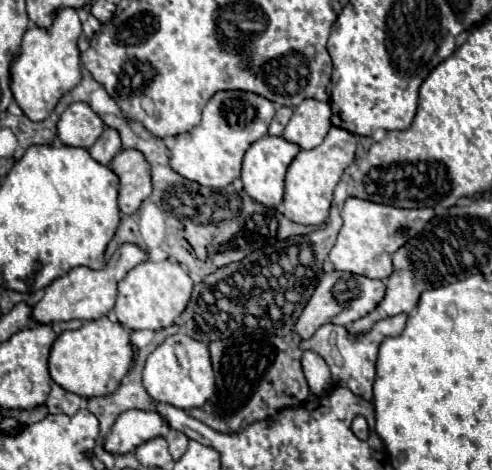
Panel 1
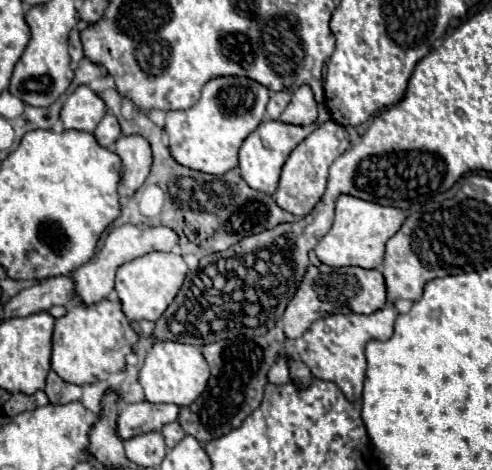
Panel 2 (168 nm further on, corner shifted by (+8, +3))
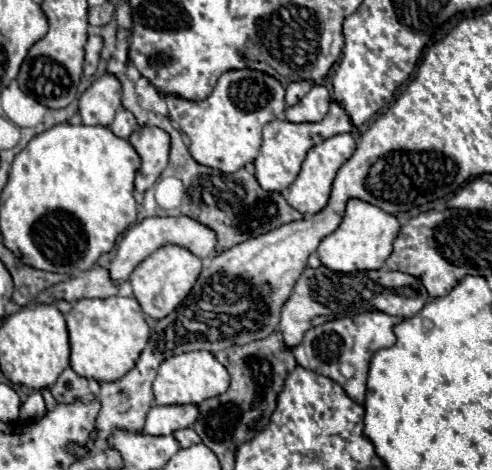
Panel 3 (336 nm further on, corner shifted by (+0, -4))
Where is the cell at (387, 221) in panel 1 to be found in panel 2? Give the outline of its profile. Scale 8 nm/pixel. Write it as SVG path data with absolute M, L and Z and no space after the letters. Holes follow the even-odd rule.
M340 195L336 201L336 219L332 229L318 241L314 253L324 265L330 267L344 267L344 265L358 265L364 269L376 269L384 261L384 245L396 229L404 223L406 213L392 207L382 207L378 203L362 201L352 195Z

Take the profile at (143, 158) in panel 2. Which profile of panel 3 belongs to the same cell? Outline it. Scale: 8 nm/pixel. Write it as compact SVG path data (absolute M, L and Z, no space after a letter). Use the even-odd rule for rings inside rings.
M138 128L136 132L132 132L128 142L140 156L140 168L136 172L134 188L136 192L144 194L168 166L170 136L160 128Z

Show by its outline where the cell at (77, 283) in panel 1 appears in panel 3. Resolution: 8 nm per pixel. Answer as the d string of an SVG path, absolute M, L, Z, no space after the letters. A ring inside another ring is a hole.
M178 216L178 218L146 218L140 224L134 224L132 228L128 228L118 244L118 252L114 256L114 260L108 266L110 272L110 280L114 284L122 284L128 280L130 272L144 260L148 258L152 252L156 252L162 246L168 244L176 244L182 246L186 250L190 250L192 254L196 254L198 258L208 258L214 254L214 246L216 246L216 234L206 228L204 224L188 218L188 216Z

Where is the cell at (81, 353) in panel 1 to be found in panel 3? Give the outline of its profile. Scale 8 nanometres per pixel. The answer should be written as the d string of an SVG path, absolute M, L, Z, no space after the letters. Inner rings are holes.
M110 296L104 300L78 300L66 314L70 336L70 368L88 380L112 382L128 374L146 348L150 328L136 298Z

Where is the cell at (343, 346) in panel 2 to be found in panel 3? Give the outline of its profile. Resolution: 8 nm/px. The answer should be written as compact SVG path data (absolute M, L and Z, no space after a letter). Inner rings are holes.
M364 312L364 314L356 314L356 316L346 316L346 318L338 318L338 320L330 320L330 322L324 322L312 330L306 332L304 340L300 346L296 346L292 350L294 358L296 358L296 364L304 366L304 368L310 368L322 376L328 376L332 380L336 380L344 390L346 394L356 402L356 404L364 404L364 398L366 398L366 378L368 378L368 354L374 354L378 352L380 348L390 348L394 342L396 342L396 336L394 336L394 326L402 322L400 318L394 318L394 316L388 316L384 312ZM342 362L350 362L354 368L356 368L356 374L352 380L346 380L338 366Z

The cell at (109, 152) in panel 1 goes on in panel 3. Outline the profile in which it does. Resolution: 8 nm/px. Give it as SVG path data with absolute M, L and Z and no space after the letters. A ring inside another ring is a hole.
M118 110L118 114L116 114L116 118L114 118L114 122L112 122L112 126L110 126L110 130L118 136L118 138L128 138L134 130L136 130L136 118L128 112L128 110Z

